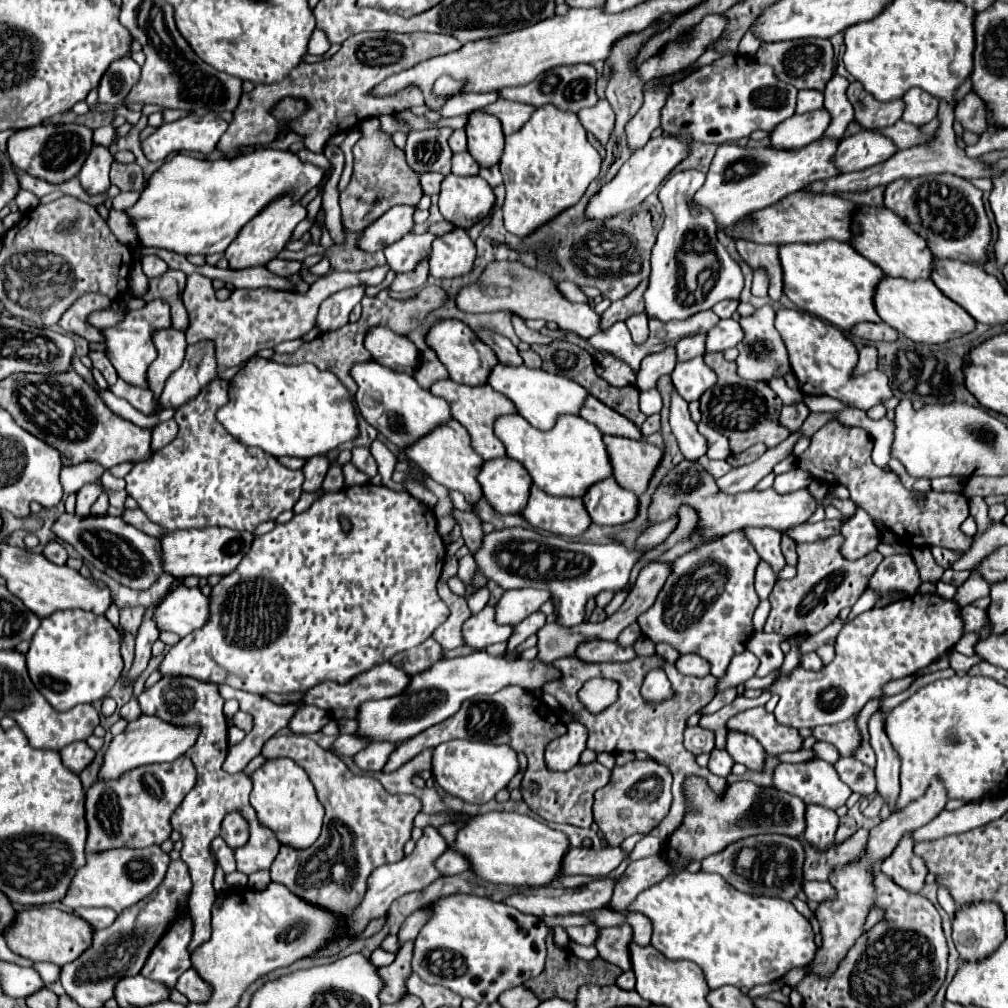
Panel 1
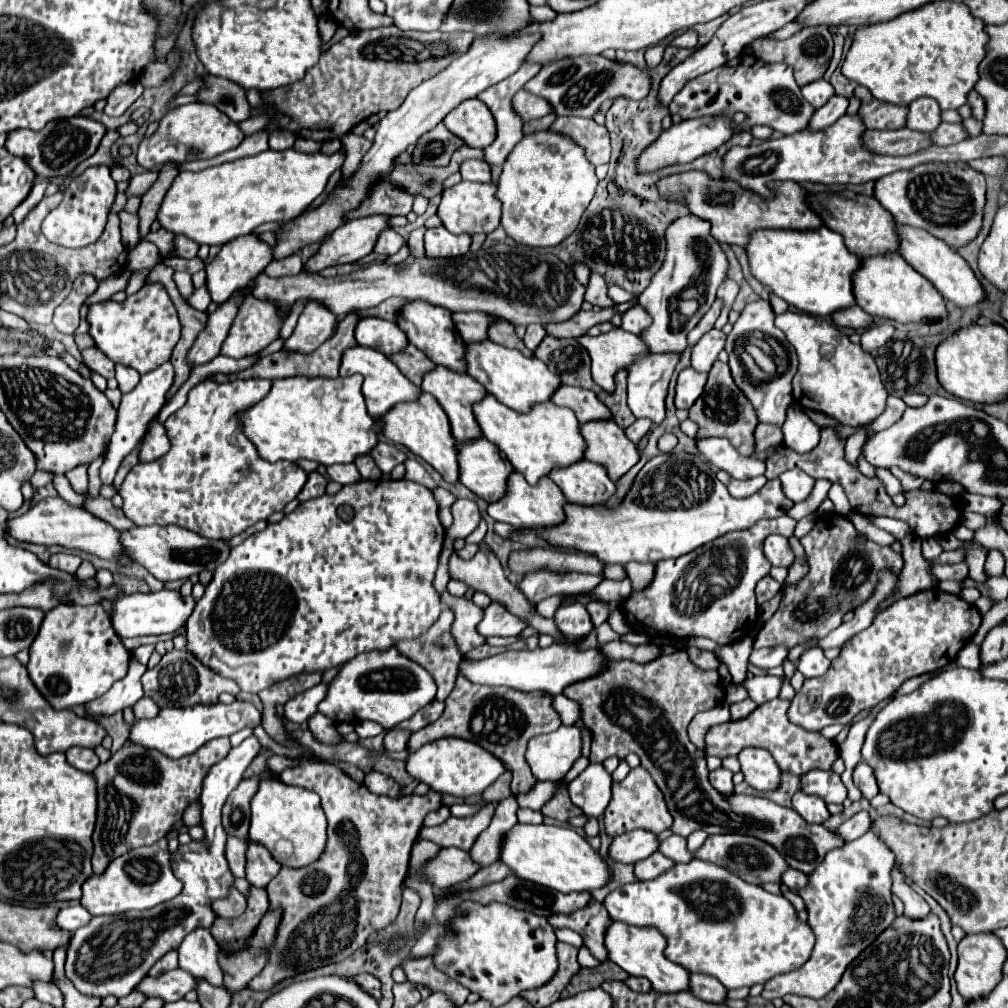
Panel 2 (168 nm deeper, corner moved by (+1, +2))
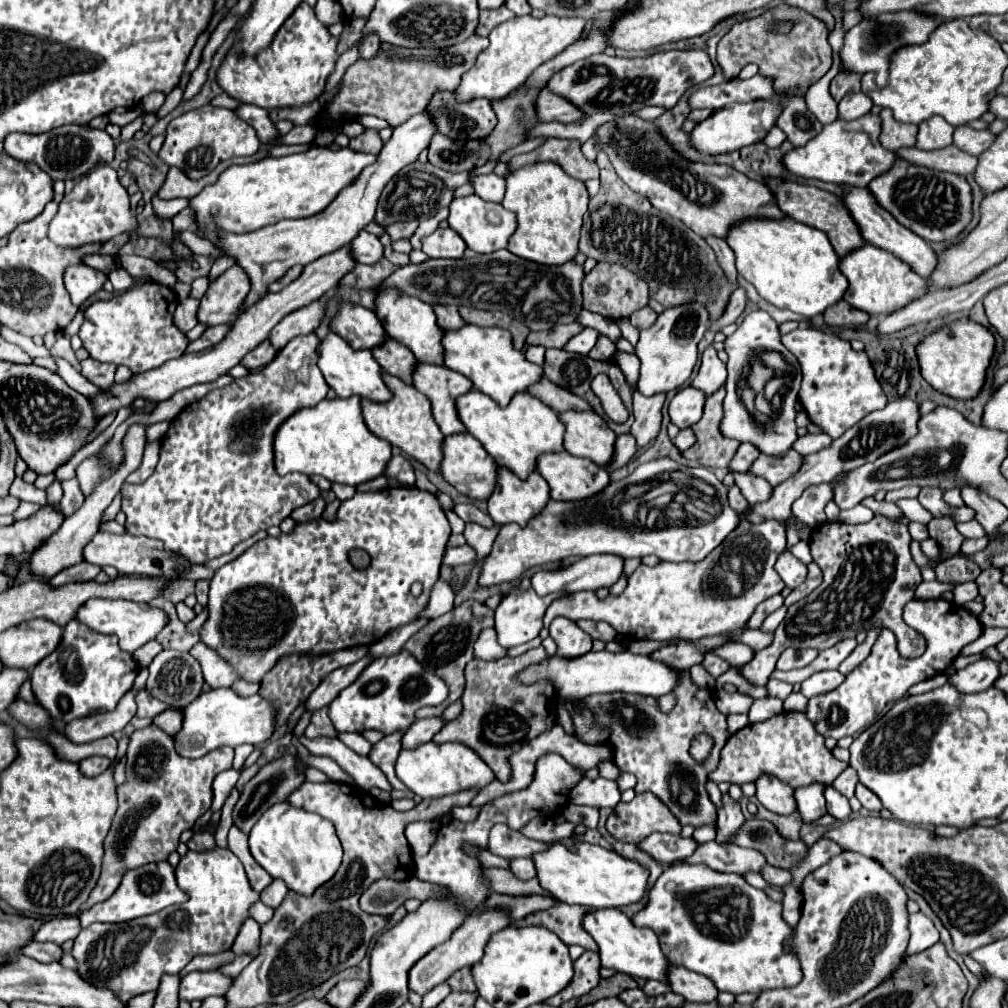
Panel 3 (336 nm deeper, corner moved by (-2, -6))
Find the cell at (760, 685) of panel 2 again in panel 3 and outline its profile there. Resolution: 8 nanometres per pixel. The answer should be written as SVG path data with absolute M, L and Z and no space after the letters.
M768 696L764 700L754 700L752 706L750 706L748 716L750 716L750 722L762 722L762 720L768 720L772 714L776 716L782 710L784 710L782 700Z

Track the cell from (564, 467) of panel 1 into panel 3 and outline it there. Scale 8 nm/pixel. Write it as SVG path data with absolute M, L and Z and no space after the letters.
M472 388L456 398L456 410L466 430L486 448L496 464L510 468L520 478L526 478L530 472L534 472L536 458L540 454L564 450L564 424L558 420L558 414L528 392L516 394L508 406L500 408L490 396L484 396Z

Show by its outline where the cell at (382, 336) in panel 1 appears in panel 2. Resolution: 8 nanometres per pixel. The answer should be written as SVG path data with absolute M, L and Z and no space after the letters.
M367 316L359 320L355 328L355 338L361 346L373 348L385 356L403 352L403 348L409 344L405 332L401 332L397 324L375 316Z

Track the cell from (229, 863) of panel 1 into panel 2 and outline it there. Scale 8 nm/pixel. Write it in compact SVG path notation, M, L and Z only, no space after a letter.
M233 836L227 838L225 858L227 858L229 870L233 872L235 878L243 878L245 876L245 850L247 850L247 840L237 840Z

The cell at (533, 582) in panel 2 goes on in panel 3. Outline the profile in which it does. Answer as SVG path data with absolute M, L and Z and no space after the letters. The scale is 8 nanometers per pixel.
M586 556L572 566L556 572L540 570L532 576L532 588L546 596L550 592L580 592L598 590L602 586L610 588L622 574L624 560L620 556Z

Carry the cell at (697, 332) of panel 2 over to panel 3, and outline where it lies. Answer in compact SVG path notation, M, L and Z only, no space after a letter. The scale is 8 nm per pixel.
M738 288L738 290L732 294L732 300L730 300L730 304L728 304L724 316L722 316L720 320L716 320L716 322L710 326L710 330L712 330L712 332L718 332L722 326L728 326L728 324L736 322L736 318L744 312L746 302L748 302L746 290L744 290L744 288Z

